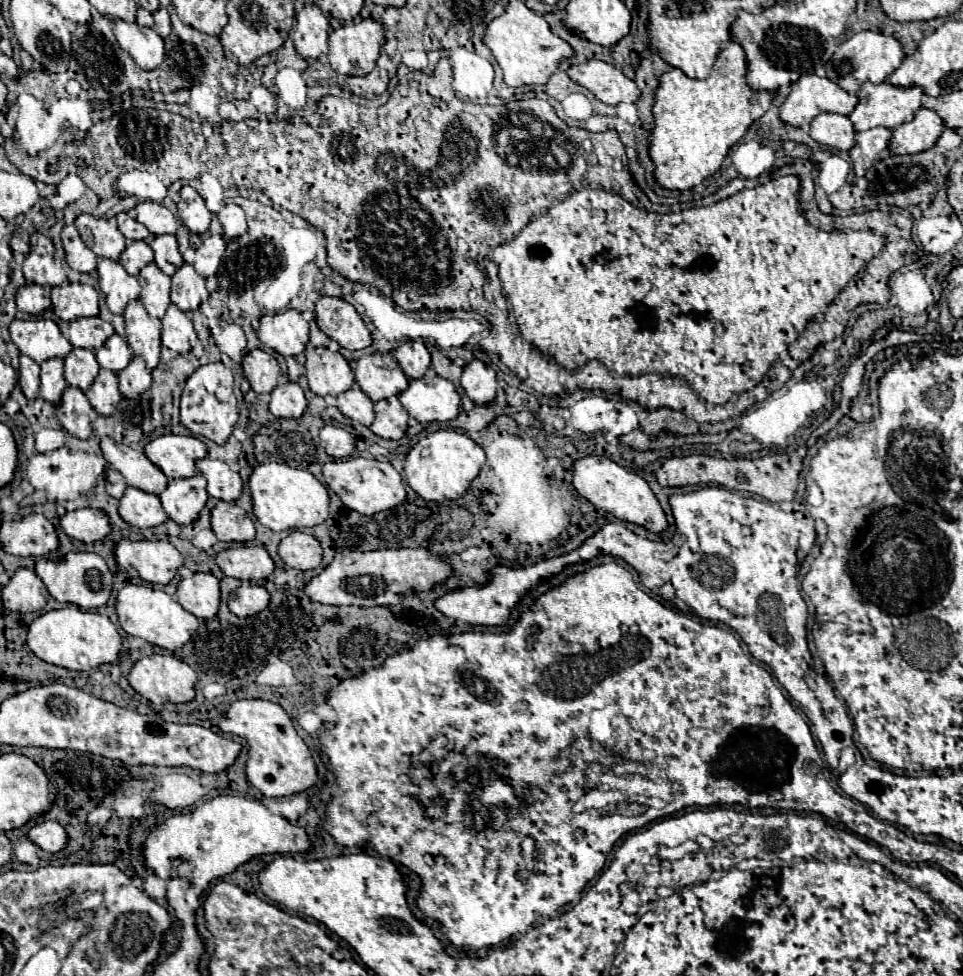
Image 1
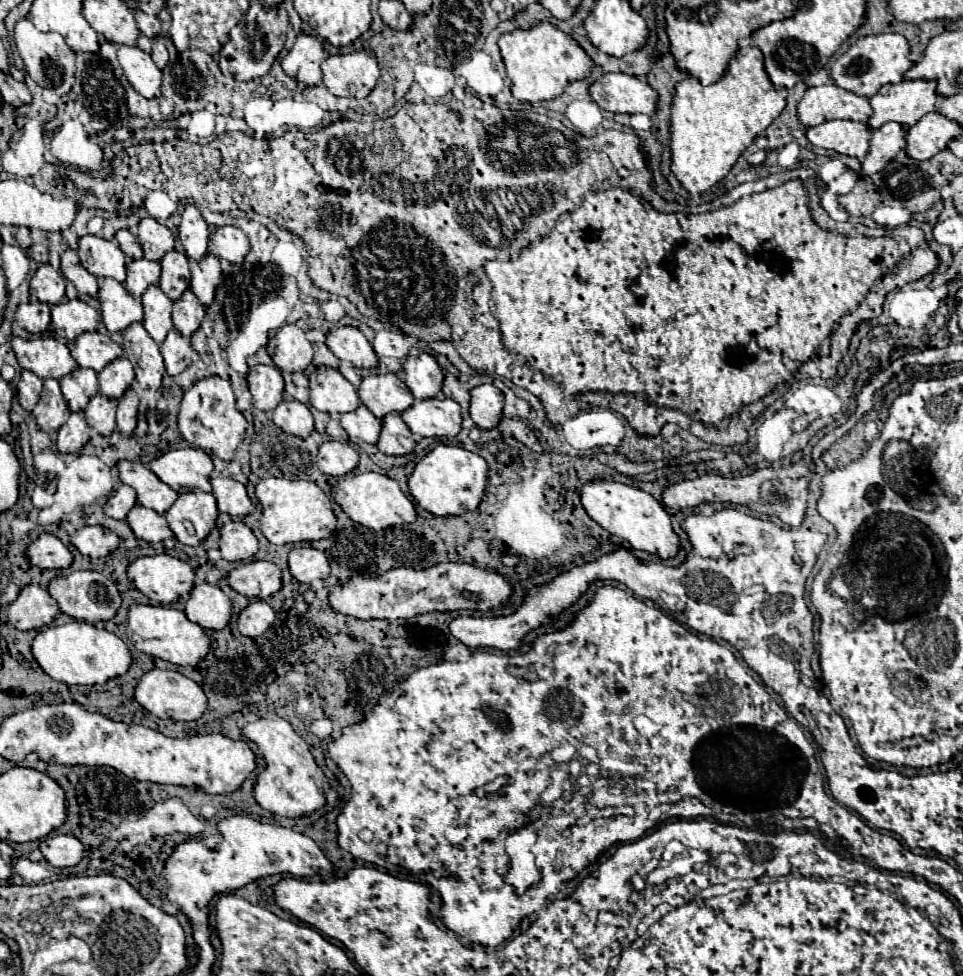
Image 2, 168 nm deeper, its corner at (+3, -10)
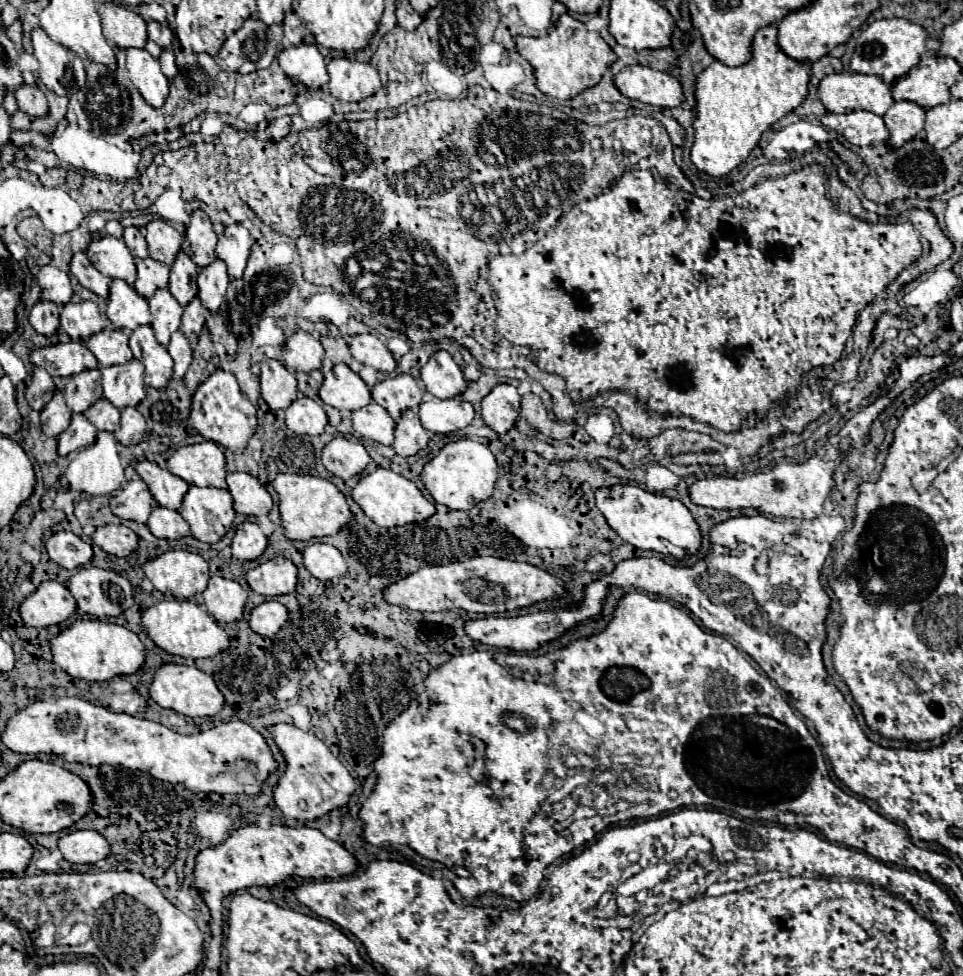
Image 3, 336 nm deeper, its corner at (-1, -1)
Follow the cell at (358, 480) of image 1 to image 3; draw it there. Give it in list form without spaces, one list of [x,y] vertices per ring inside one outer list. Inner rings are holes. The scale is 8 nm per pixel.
[[[384,468],[360,478],[356,488],[352,490],[352,498],[360,504],[360,508],[370,520],[374,520],[378,526],[384,526],[384,528],[422,522],[422,520],[428,520],[436,512],[434,504],[424,498],[424,494],[416,488],[414,482]]]

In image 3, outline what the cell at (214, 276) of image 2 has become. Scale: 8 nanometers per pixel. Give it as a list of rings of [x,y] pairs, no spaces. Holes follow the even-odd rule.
[[[214,260],[210,266],[198,272],[198,288],[200,288],[198,298],[210,312],[216,312],[224,302],[228,282],[230,278],[226,274],[226,266],[222,260]]]

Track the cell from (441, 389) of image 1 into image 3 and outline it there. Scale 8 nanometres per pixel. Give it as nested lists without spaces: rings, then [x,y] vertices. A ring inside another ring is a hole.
[[[432,398],[420,404],[420,422],[428,432],[450,434],[466,428],[474,420],[474,408],[462,398]]]

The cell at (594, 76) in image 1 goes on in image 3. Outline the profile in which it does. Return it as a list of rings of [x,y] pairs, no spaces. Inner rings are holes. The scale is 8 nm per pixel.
[[[634,64],[634,66],[624,68],[620,74],[616,74],[616,86],[624,96],[628,96],[632,100],[640,100],[644,104],[654,104],[654,106],[660,106],[660,108],[676,108],[684,102],[682,84],[672,74],[652,70],[650,66]]]

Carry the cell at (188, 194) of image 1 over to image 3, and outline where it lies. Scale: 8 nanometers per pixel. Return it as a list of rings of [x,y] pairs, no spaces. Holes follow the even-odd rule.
[[[196,210],[192,214],[190,226],[186,228],[186,244],[184,244],[184,254],[192,258],[192,262],[198,268],[210,266],[216,260],[216,232],[212,230],[212,222],[206,212]]]

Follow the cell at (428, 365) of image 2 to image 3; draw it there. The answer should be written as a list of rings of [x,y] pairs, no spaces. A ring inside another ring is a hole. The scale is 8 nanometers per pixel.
[[[444,350],[430,356],[428,364],[420,372],[420,380],[424,382],[426,392],[430,392],[442,400],[460,396],[468,388],[468,382],[462,374],[462,368]]]

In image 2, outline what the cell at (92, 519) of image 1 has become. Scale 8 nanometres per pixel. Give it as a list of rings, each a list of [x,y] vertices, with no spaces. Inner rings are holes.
[[[88,525],[74,531],[70,541],[82,555],[88,557],[106,557],[120,545],[120,537],[100,525]]]

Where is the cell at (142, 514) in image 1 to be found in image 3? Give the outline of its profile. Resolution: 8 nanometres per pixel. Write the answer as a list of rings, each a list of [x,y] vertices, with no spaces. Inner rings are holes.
[[[154,506],[146,526],[150,528],[150,532],[156,538],[178,540],[178,538],[190,536],[188,522],[176,510],[168,510],[168,508],[162,508],[162,506]]]

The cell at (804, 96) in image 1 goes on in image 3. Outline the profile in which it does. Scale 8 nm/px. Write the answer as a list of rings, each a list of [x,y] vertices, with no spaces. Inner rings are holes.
[[[832,74],[820,82],[818,92],[822,104],[828,112],[846,114],[852,110],[868,110],[878,116],[884,116],[886,110],[894,104],[890,86],[882,78],[866,74]]]

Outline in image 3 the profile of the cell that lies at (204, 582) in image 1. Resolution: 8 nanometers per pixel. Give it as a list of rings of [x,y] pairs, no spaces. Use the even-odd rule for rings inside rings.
[[[212,576],[208,588],[202,592],[202,602],[206,610],[218,622],[236,622],[244,614],[246,590],[236,580],[226,580],[222,576]]]

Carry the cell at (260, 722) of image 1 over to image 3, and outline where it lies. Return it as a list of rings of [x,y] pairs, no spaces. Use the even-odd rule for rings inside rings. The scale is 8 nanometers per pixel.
[[[276,724],[268,730],[288,764],[284,776],[274,790],[274,802],[286,818],[310,822],[348,804],[350,796],[356,790],[356,782],[346,770],[346,766],[330,752],[330,748],[320,738],[292,724]]]

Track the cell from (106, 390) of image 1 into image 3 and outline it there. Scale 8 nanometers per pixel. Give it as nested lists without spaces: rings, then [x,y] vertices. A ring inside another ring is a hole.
[[[106,398],[98,400],[94,406],[90,406],[84,412],[86,420],[92,422],[98,430],[106,430],[106,432],[114,432],[120,426],[120,410],[116,406],[112,406]]]

